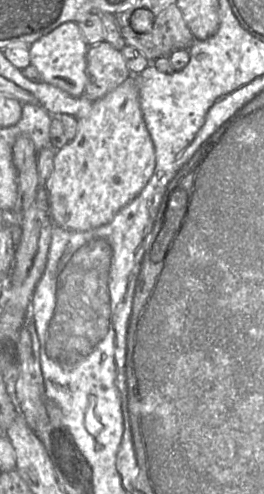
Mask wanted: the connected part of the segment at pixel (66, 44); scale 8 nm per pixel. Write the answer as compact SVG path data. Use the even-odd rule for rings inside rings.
M68 21L29 45L31 65L37 68L44 82L55 85L74 97L80 97L84 95L87 83L88 47L78 23Z

